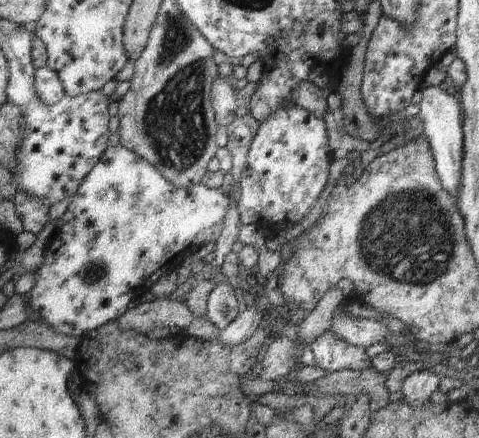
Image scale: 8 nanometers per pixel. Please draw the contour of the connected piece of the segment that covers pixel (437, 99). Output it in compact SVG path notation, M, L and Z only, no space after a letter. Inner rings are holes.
M429 86L421 88L422 97L420 99L419 109L417 109L421 125L422 134L428 141L434 168L441 187L452 197L457 197L459 189L459 175L461 175L461 151L463 149L462 140L462 116L459 114L460 105L458 101L445 91L441 91L438 86Z

